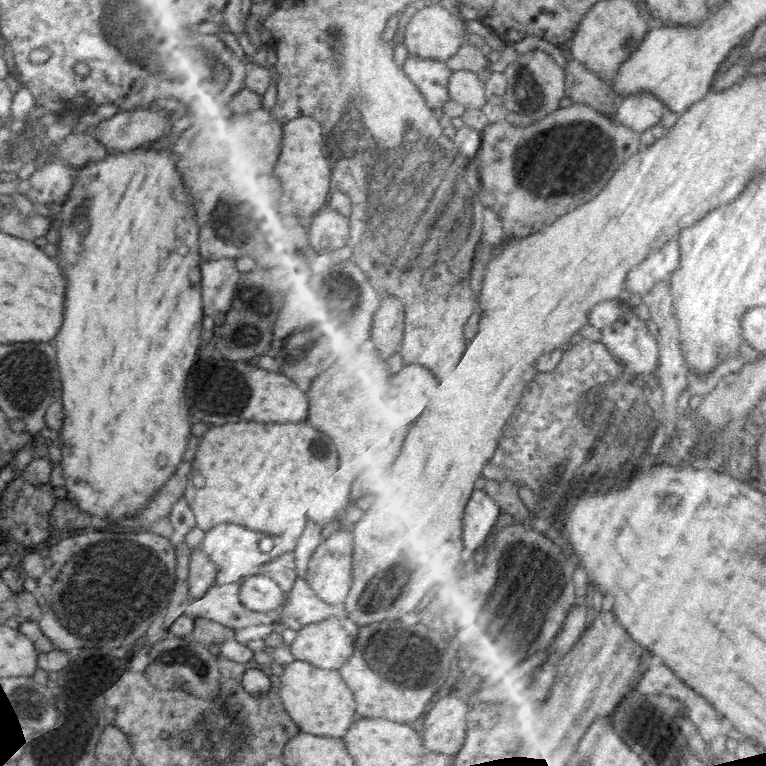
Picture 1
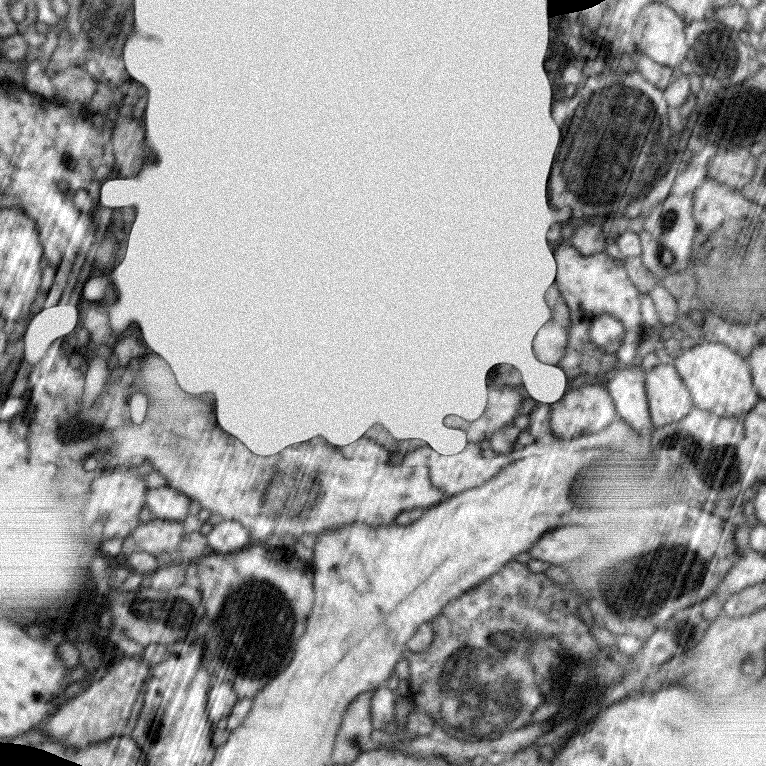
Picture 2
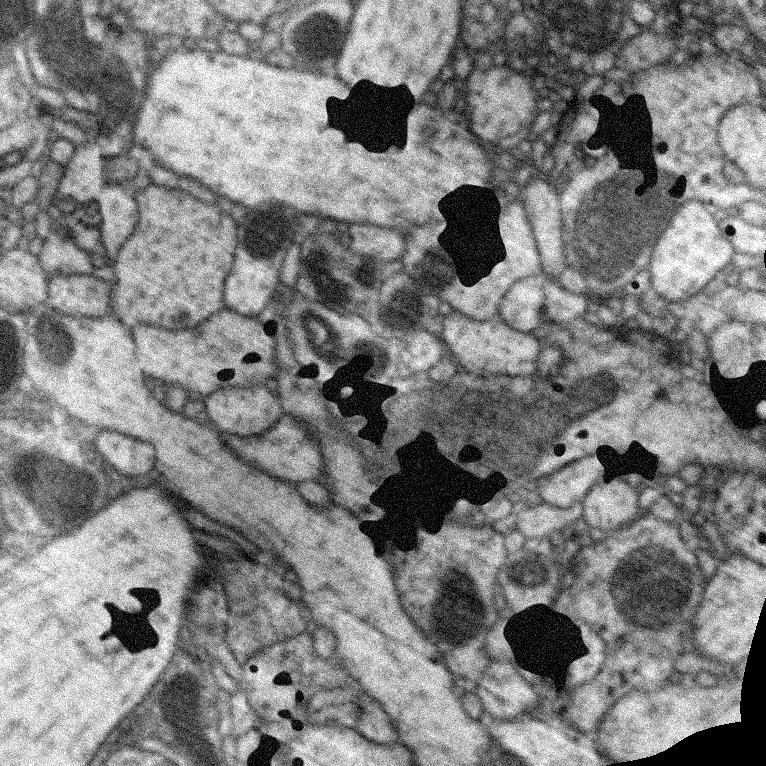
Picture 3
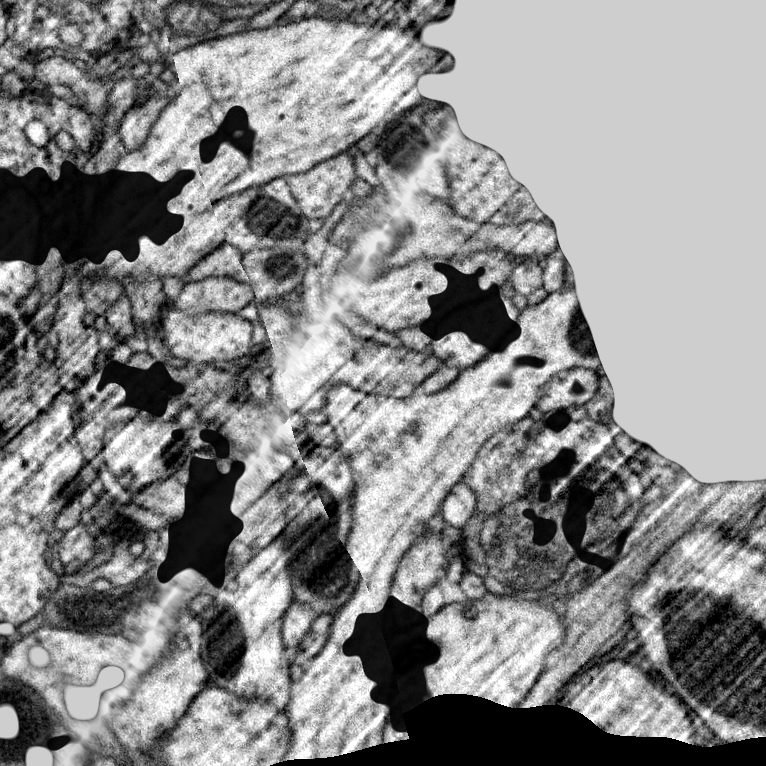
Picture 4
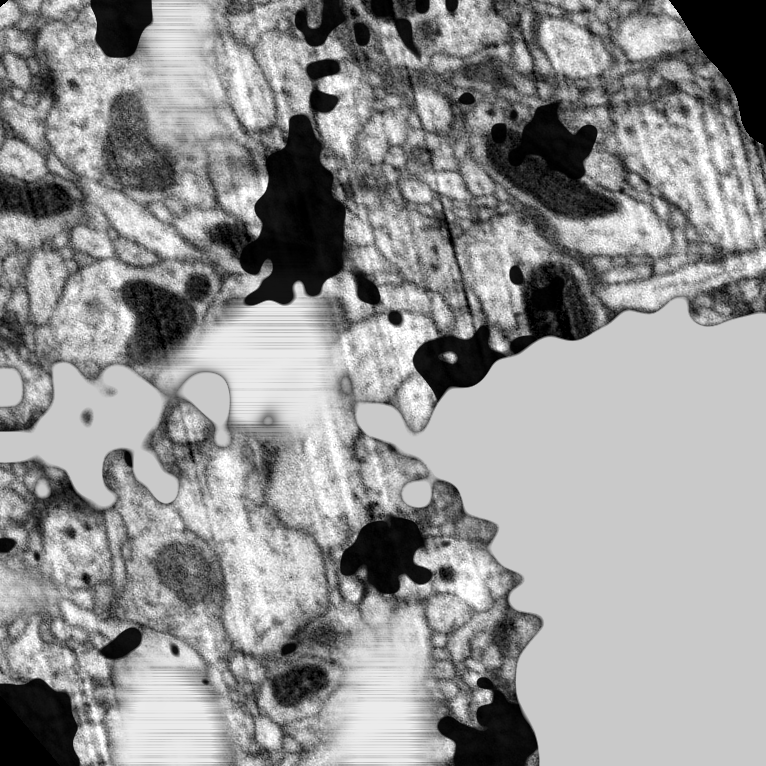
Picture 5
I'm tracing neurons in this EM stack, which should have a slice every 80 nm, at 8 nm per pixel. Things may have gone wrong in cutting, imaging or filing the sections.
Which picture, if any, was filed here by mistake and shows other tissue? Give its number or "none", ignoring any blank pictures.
5

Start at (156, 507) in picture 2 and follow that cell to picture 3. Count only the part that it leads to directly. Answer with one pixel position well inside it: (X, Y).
(567, 485)

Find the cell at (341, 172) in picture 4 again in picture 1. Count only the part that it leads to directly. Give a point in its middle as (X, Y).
(219, 278)

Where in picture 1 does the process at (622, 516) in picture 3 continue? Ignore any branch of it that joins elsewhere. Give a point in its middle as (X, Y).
(435, 35)

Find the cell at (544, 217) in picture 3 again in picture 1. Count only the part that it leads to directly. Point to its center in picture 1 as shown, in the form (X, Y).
(124, 131)

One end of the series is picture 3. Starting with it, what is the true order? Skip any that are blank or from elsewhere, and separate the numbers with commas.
3, 1, 2, 4

